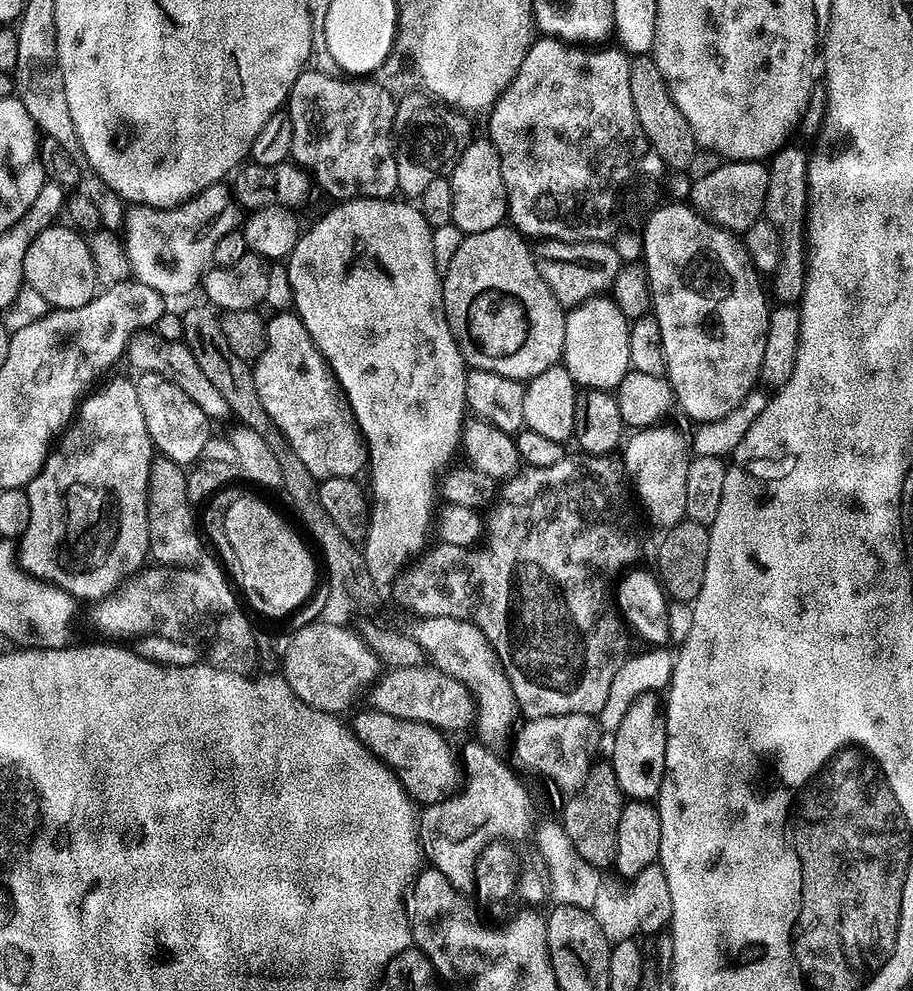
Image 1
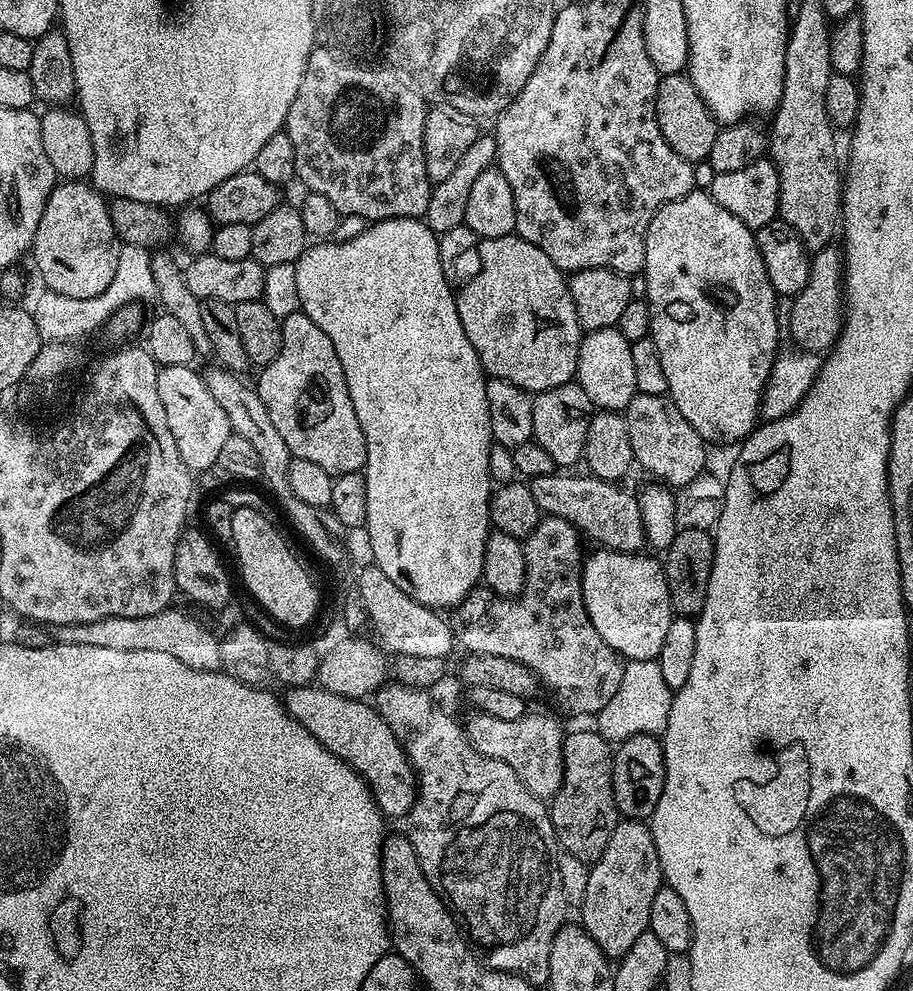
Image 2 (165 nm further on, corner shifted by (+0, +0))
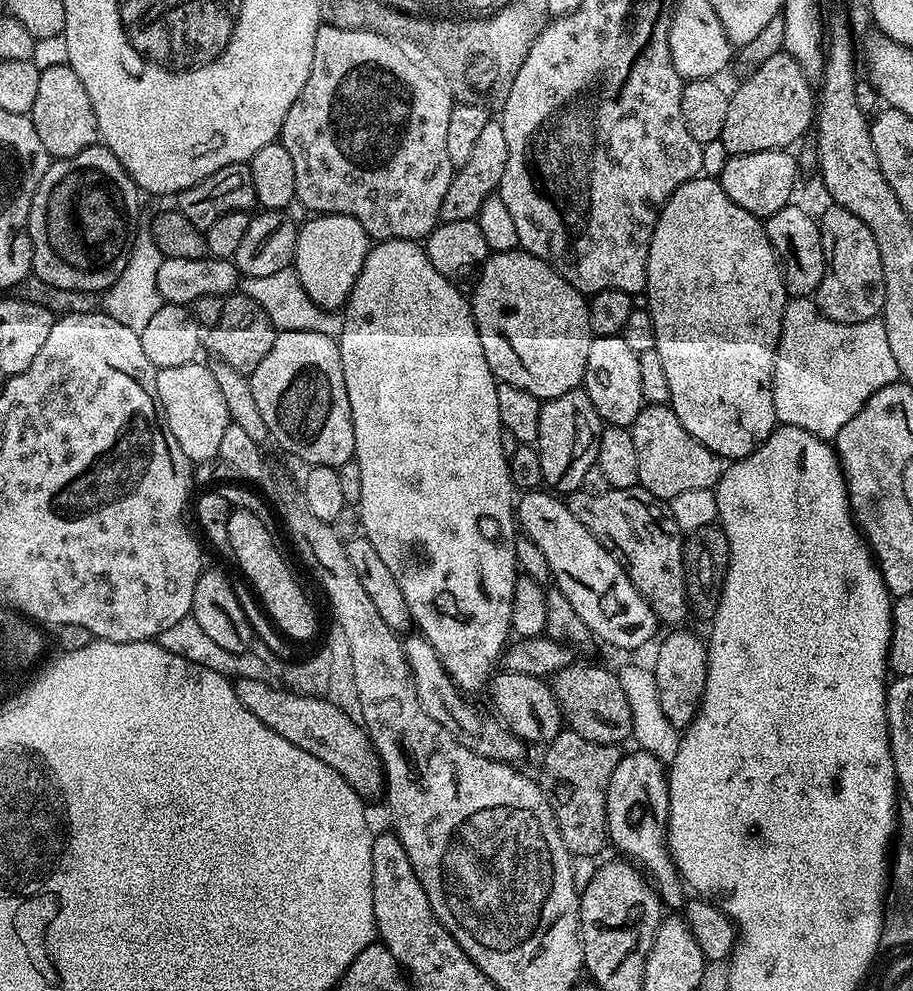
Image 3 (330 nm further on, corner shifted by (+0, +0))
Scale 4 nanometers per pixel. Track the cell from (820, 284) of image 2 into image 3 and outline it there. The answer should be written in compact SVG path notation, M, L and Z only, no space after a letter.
M828 206L824 213L819 213L820 237L826 258L826 270L818 290L814 294L814 301L822 316L836 323L860 323L877 319L884 311L886 302L886 282L882 274L882 254L878 252L878 242L870 232L870 226L858 218L858 214L850 214L850 210Z

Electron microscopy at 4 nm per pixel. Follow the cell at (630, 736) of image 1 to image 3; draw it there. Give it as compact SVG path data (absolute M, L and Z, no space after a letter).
M643 750L621 755L614 774L608 779L606 790L606 818L611 847L616 847L621 857L639 866L653 881L663 903L669 909L683 909L686 903L686 885L678 878L678 869L668 848L668 819L670 794L666 764Z

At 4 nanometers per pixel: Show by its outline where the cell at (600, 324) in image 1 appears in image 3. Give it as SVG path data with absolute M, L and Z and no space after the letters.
M623 335L595 337L590 346L590 358L586 358L586 374L582 385L584 392L594 402L601 421L613 428L631 429L634 418L638 418L640 409L644 407L642 381L638 378L638 354L626 346Z

